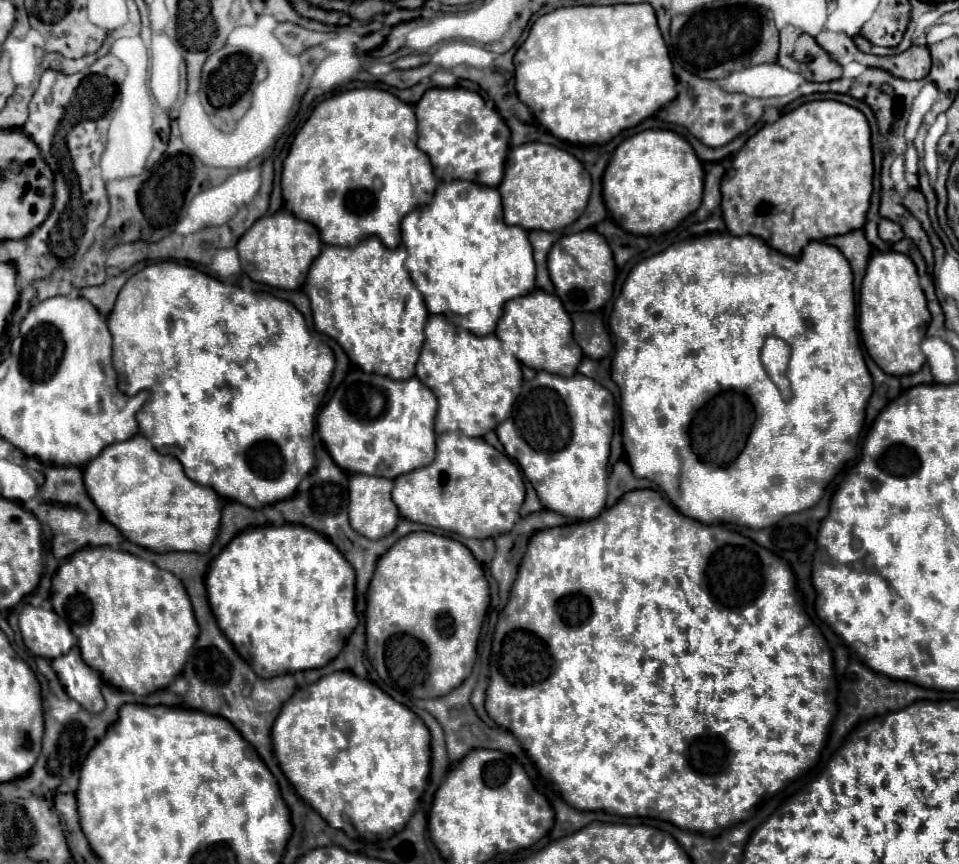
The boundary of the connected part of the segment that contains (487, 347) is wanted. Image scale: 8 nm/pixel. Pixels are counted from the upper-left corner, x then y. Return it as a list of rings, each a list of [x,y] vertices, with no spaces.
[[[430,316],[426,322],[426,340],[416,364],[416,378],[422,380],[438,398],[436,432],[464,432],[466,436],[484,436],[508,418],[522,386],[522,370],[516,356],[504,350],[494,336],[474,336],[458,328],[446,316]]]

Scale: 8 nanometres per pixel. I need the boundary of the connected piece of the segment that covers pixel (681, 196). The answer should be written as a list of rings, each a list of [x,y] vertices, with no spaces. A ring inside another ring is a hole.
[[[644,130],[624,140],[604,172],[604,202],[614,222],[632,234],[664,234],[690,216],[702,200],[704,168],[694,148],[672,130]]]

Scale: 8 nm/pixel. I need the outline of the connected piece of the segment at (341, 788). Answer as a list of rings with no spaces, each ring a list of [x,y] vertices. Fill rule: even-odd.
[[[332,672],[328,676],[322,676],[314,684],[296,690],[292,694],[292,698],[288,702],[284,702],[284,708],[280,710],[278,718],[274,720],[272,740],[274,740],[274,754],[276,754],[278,762],[280,762],[280,768],[284,770],[284,774],[288,776],[292,786],[296,788],[298,796],[304,802],[308,802],[332,828],[344,830],[350,838],[360,838],[364,832],[372,832],[372,834],[382,835],[382,840],[386,840],[391,838],[392,833],[400,832],[406,826],[406,822],[410,820],[410,816],[414,814],[416,804],[418,804],[418,800],[424,794],[426,784],[428,784],[428,774],[430,774],[430,732],[428,732],[426,724],[410,708],[396,702],[392,696],[388,696],[376,684],[372,684],[372,682],[364,680],[364,678],[358,678],[352,672]]]

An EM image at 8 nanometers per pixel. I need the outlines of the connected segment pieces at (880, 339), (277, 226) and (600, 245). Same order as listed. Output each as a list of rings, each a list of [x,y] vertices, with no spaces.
[[[882,252],[872,256],[860,288],[860,334],[872,360],[892,376],[914,374],[926,362],[920,348],[930,312],[914,262],[900,252]]]
[[[280,210],[256,220],[256,224],[238,240],[236,250],[240,254],[242,270],[252,280],[284,290],[298,290],[306,282],[310,264],[322,250],[322,240],[314,224],[296,218],[290,210]]]
[[[584,230],[578,234],[562,236],[548,254],[548,270],[550,278],[556,286],[556,294],[560,296],[564,308],[572,312],[594,312],[602,308],[612,296],[614,284],[614,260],[612,250],[602,234],[596,230]]]

